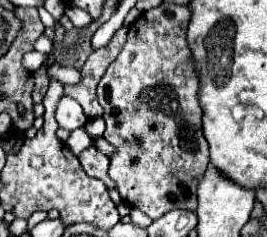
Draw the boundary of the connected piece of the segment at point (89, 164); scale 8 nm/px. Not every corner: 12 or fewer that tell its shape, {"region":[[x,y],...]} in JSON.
{"region":[[95,145],[79,153],[79,161],[89,177],[115,187],[107,175],[109,157]]}

